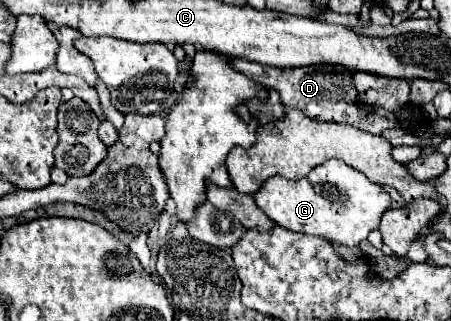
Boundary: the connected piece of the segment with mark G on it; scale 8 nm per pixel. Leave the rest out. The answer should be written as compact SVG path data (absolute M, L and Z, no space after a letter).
M328 159L322 165L316 165L306 177L296 179L296 181L286 179L286 177L270 177L262 183L260 191L254 195L254 201L276 225L288 231L320 235L330 241L340 241L346 247L356 247L360 241L364 241L368 233L378 227L380 213L384 213L384 209L390 207L388 193L380 185L368 181L356 169L348 167L342 159Z

